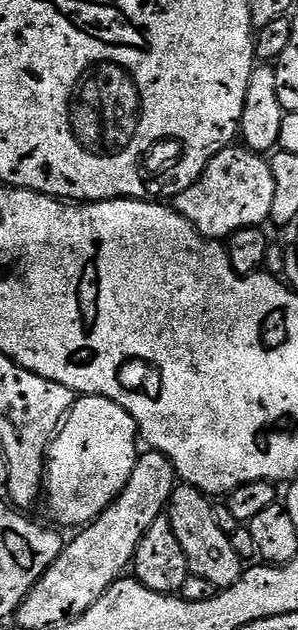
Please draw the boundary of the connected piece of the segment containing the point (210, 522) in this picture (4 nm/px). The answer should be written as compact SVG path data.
M175 486L168 504L168 518L176 533L176 541L180 541L180 549L184 549L184 557L190 566L190 574L204 577L215 589L225 589L242 576L244 561L232 549L227 531L216 525L216 517L211 500L194 487Z

